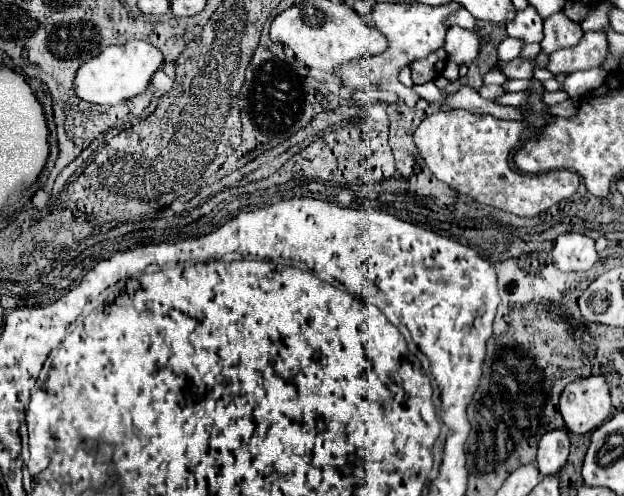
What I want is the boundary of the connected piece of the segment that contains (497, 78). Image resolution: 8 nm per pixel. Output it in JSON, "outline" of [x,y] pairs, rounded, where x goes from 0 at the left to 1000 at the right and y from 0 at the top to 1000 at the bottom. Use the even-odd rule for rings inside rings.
{"outline":[[[800,133],[787,137],[787,141],[774,153],[774,169],[809,169],[809,165],[816,165],[816,157],[803,145]]]}

